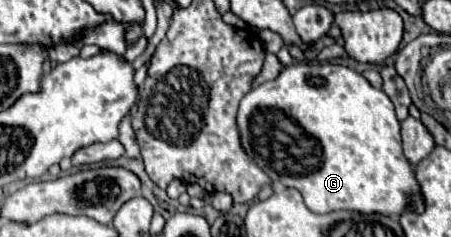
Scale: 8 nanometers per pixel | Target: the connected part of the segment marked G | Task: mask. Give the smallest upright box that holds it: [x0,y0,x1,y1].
[238,63,424,215]

